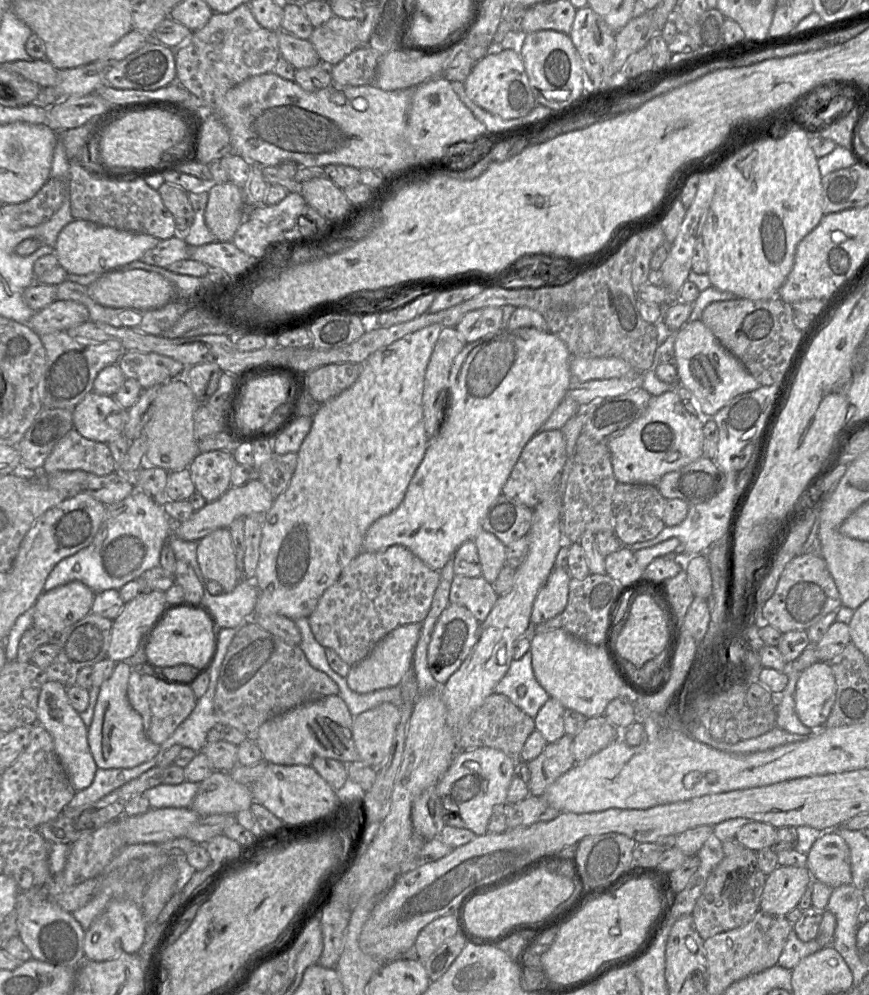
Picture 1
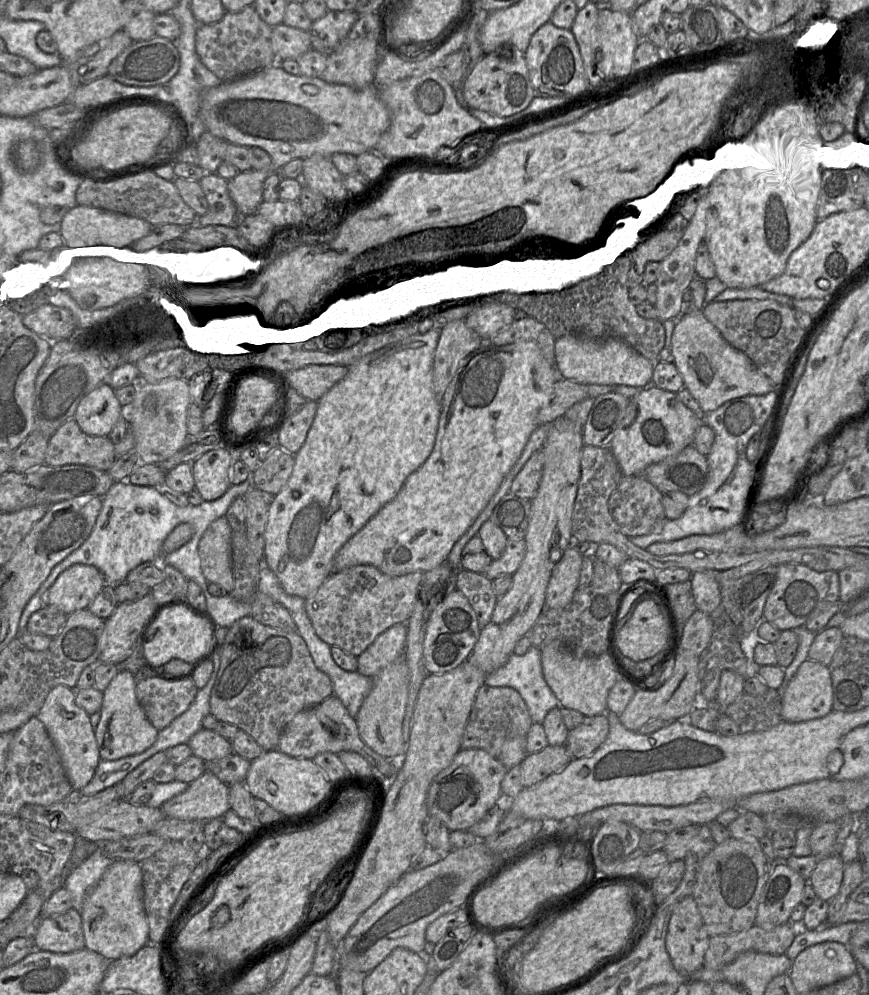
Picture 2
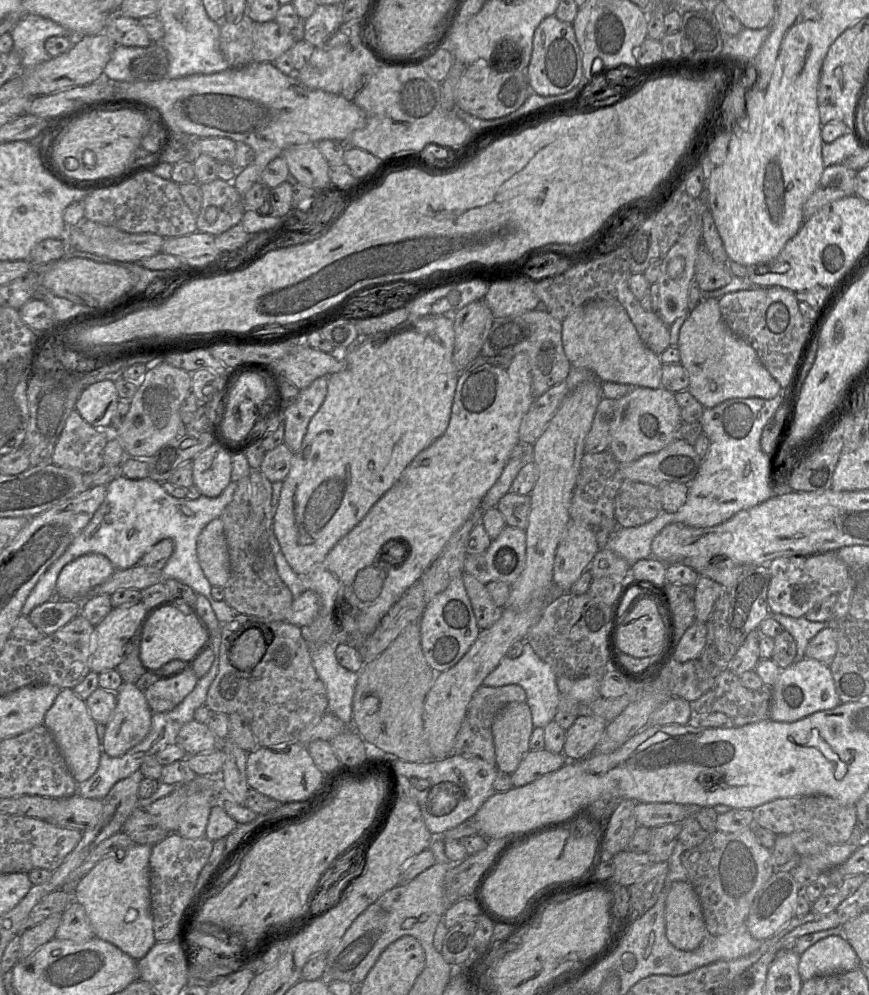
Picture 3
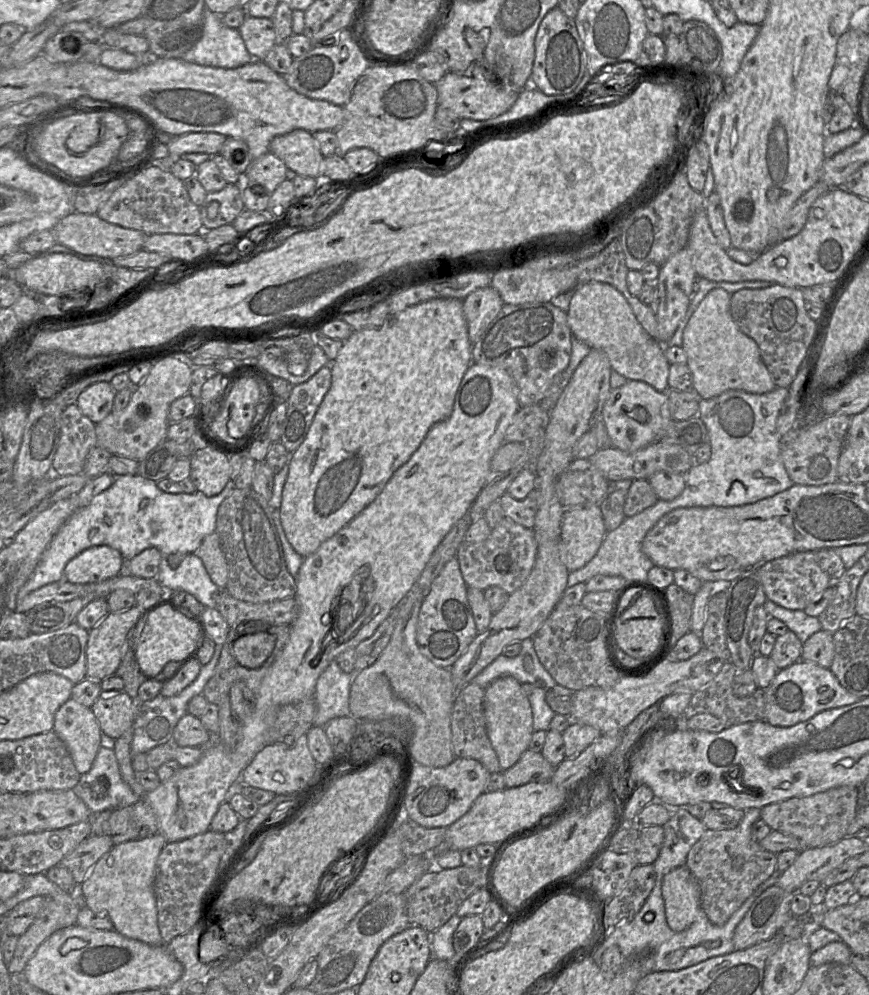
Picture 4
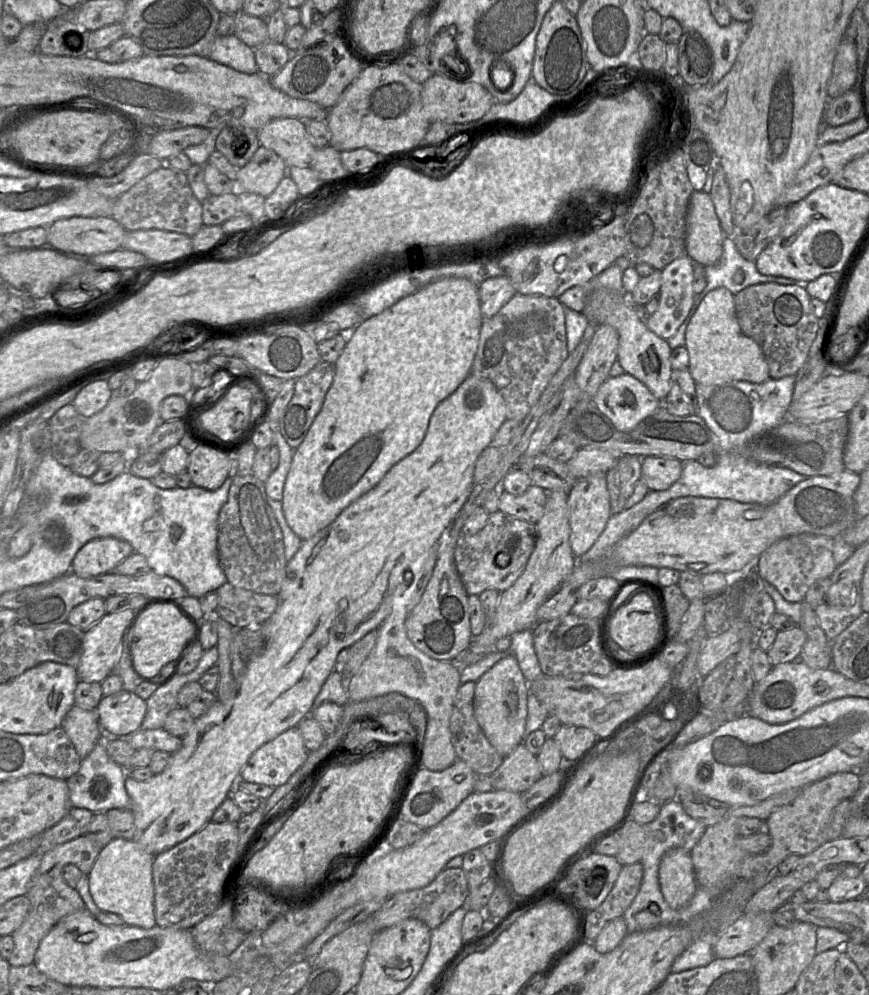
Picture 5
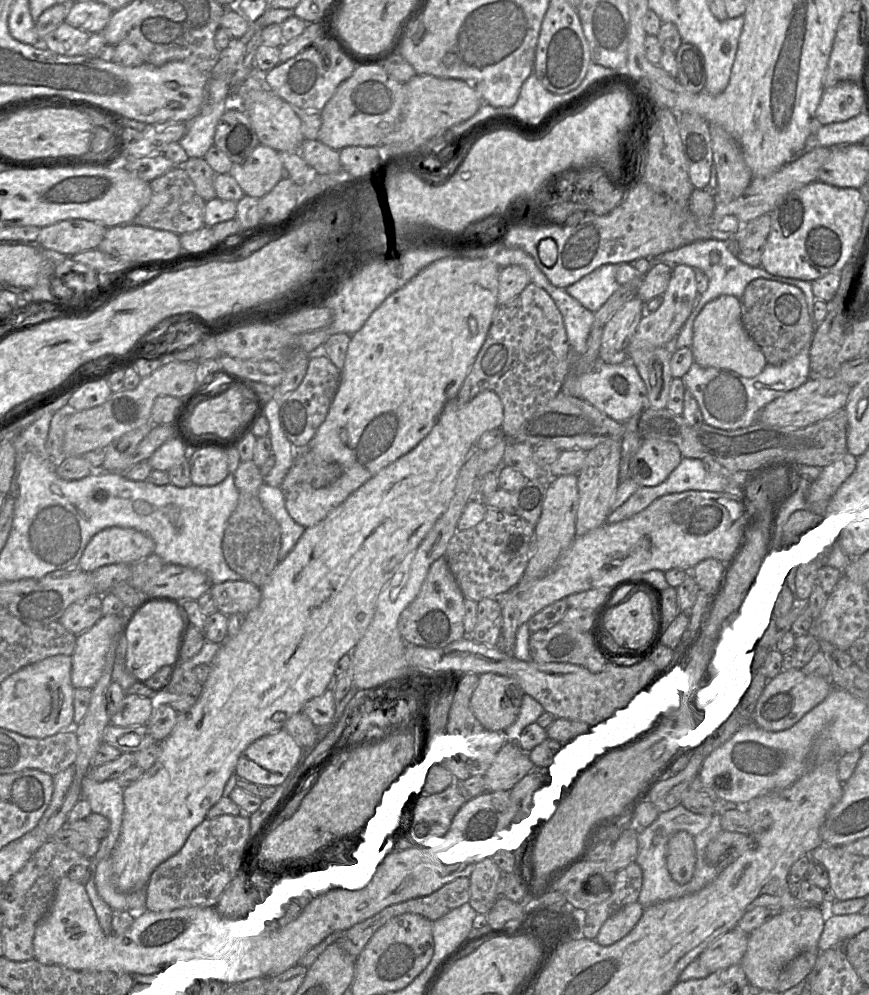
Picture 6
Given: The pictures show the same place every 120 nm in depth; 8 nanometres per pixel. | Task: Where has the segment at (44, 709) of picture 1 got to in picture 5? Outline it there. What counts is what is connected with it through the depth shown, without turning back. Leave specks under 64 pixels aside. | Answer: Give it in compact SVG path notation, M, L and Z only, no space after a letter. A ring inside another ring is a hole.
M77 705L65 715L61 728L65 730L82 760L91 753L97 743L105 741L102 740L102 728L96 711L84 710Z

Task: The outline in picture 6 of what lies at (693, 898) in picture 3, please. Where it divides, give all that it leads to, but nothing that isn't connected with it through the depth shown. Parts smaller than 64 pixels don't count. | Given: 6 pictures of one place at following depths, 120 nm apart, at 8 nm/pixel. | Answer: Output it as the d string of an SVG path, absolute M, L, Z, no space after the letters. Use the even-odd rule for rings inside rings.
M678 831L669 838L665 863L671 878L678 884L686 884L691 880L695 868L692 835Z

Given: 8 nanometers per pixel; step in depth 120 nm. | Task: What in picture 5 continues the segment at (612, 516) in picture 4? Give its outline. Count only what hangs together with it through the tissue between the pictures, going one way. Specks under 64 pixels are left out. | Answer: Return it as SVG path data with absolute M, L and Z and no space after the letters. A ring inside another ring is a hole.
M624 455L606 473L612 515L624 510L625 503L631 496L636 482L641 478L642 459L643 457L638 455Z

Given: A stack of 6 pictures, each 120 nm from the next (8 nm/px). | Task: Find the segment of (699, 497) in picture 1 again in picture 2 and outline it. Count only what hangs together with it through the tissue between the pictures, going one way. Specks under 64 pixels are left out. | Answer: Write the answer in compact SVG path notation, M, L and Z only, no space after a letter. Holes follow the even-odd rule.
M688 445L678 454L651 464L642 475L662 494L680 491L692 496L706 483L708 471L707 457Z

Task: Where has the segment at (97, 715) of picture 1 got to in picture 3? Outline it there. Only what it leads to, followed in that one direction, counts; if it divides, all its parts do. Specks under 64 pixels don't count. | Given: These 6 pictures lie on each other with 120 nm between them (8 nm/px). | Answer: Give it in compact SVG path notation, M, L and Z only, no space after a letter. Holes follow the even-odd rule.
M123 682L116 691L117 704L105 725L101 751L111 757L124 755L149 733L152 711L144 692L135 684Z

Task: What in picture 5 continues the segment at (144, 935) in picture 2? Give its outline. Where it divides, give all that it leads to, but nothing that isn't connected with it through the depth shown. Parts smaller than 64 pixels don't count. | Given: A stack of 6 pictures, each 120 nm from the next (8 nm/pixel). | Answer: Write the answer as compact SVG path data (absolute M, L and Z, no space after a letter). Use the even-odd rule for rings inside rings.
M114 838L98 855L88 875L93 901L102 912L119 915L126 925L143 929L156 926L153 862L155 856L133 840Z

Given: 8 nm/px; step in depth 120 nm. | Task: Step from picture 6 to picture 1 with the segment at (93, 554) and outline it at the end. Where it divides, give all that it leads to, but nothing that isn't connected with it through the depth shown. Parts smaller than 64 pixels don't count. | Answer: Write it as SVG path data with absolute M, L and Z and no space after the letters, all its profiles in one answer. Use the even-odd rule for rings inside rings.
M80 581L42 592L33 606L33 626L59 635L91 612L94 595Z

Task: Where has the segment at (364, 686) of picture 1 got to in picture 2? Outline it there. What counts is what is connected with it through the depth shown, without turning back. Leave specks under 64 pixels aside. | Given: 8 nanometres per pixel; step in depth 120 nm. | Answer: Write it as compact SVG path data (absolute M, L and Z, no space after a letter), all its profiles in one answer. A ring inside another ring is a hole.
M398 623L381 633L358 657L357 672L373 678L389 664L403 658L407 624Z

